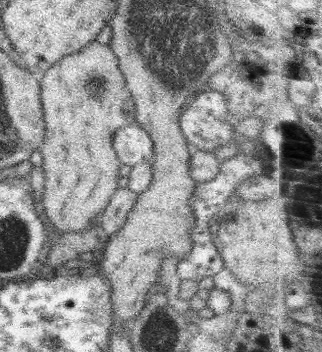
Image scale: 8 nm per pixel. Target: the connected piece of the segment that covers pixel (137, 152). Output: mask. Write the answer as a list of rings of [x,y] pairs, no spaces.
[[[136,123],[116,131],[113,147],[118,160],[126,165],[144,162],[150,164],[154,158],[154,145],[150,135]]]

